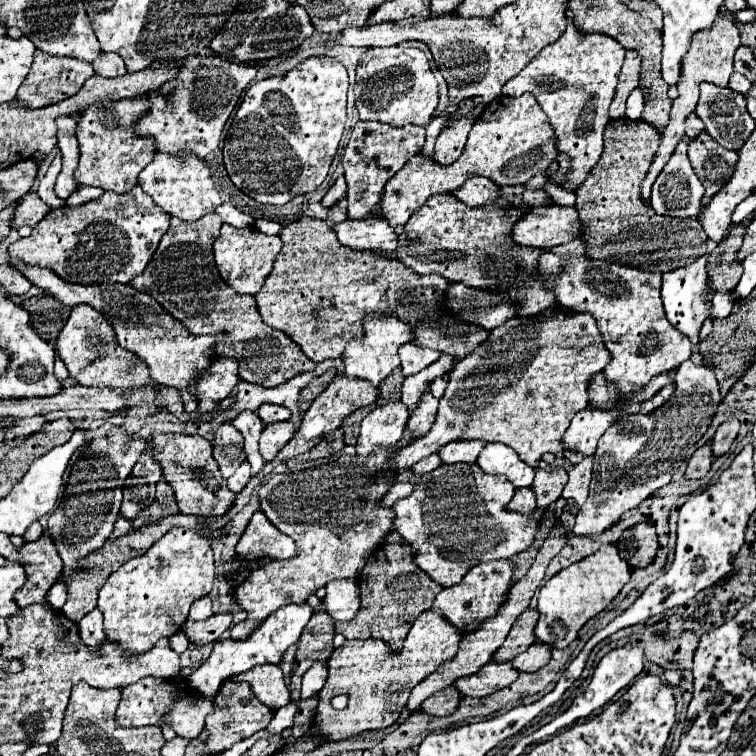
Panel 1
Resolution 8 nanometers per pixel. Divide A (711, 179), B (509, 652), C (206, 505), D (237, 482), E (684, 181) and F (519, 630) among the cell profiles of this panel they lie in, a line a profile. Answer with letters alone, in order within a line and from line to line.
A
B F
C
D
E

